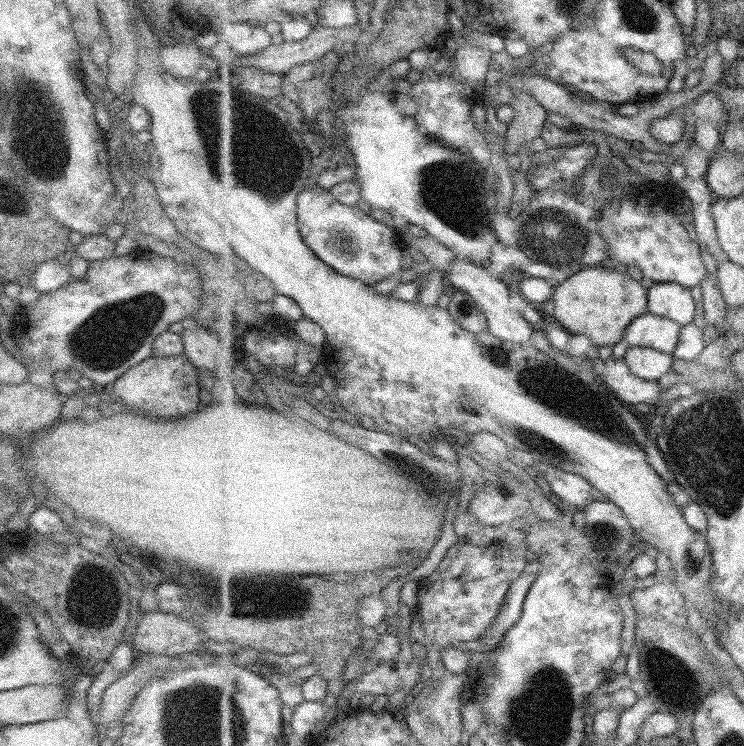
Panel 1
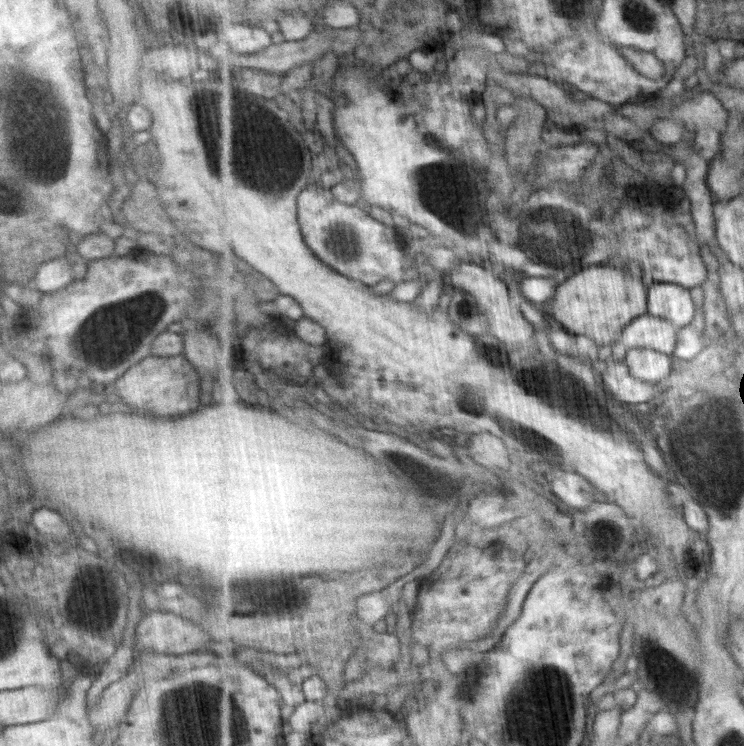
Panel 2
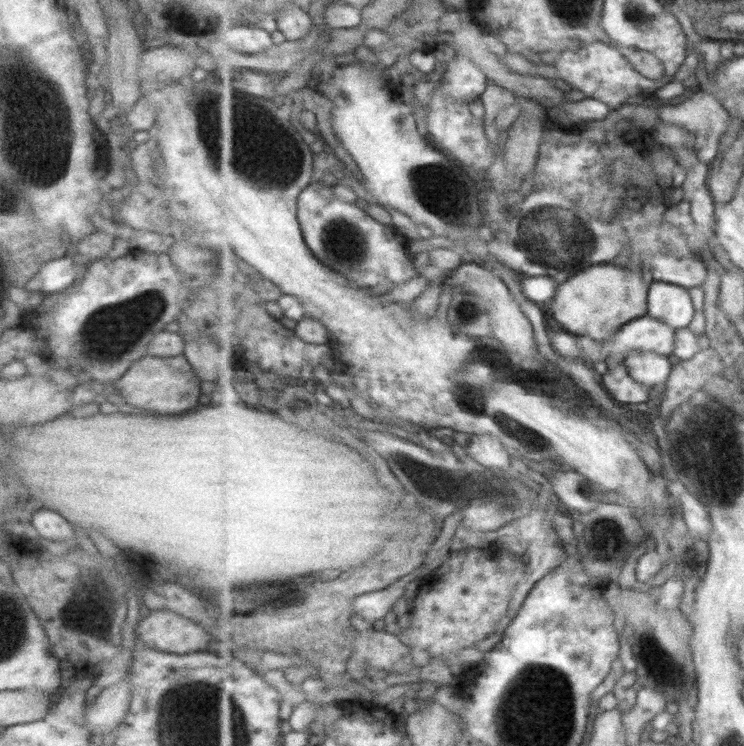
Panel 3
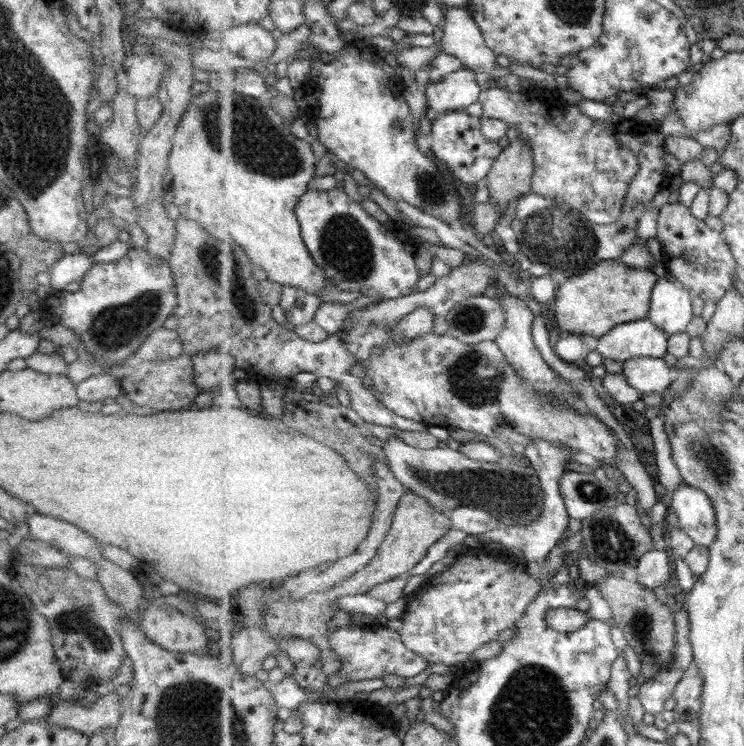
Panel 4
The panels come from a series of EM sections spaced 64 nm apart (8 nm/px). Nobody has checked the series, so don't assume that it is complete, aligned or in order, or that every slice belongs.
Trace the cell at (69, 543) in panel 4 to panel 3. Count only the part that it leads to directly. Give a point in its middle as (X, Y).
(51, 526)

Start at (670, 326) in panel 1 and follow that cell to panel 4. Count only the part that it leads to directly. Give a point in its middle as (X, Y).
(643, 338)

